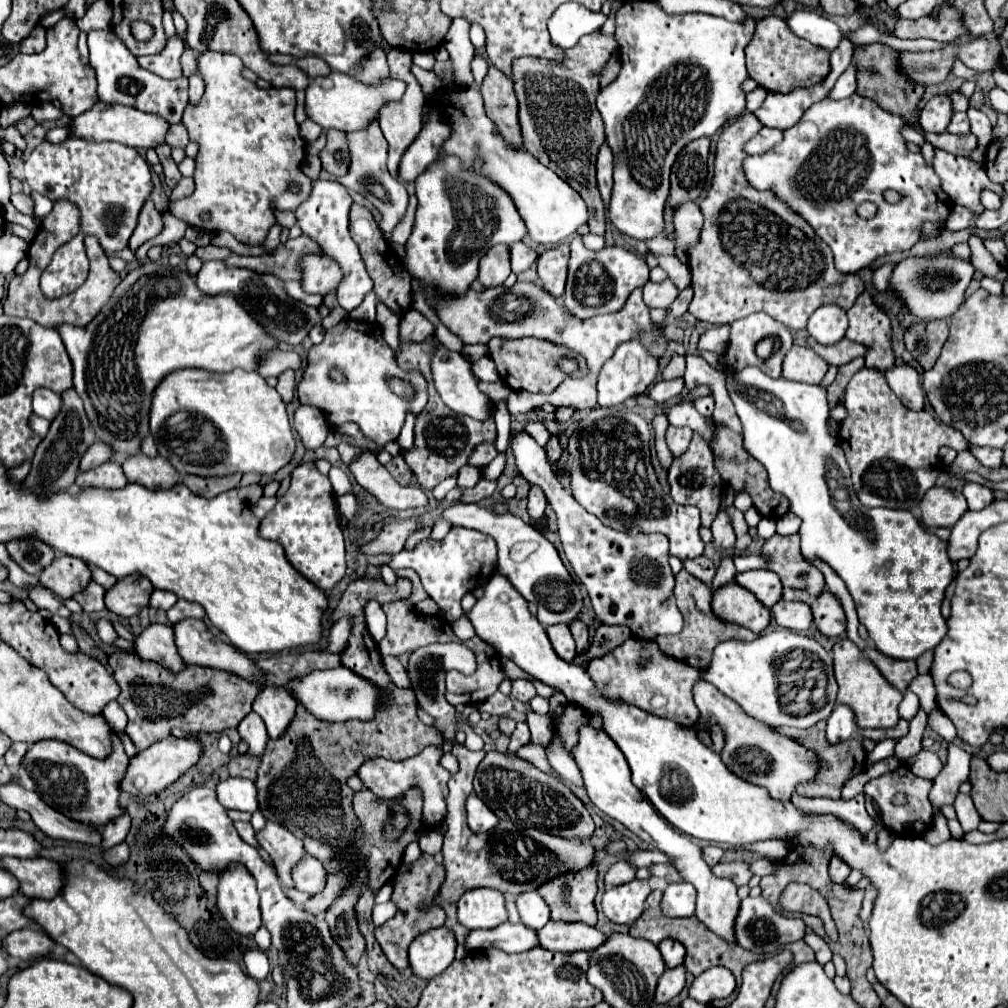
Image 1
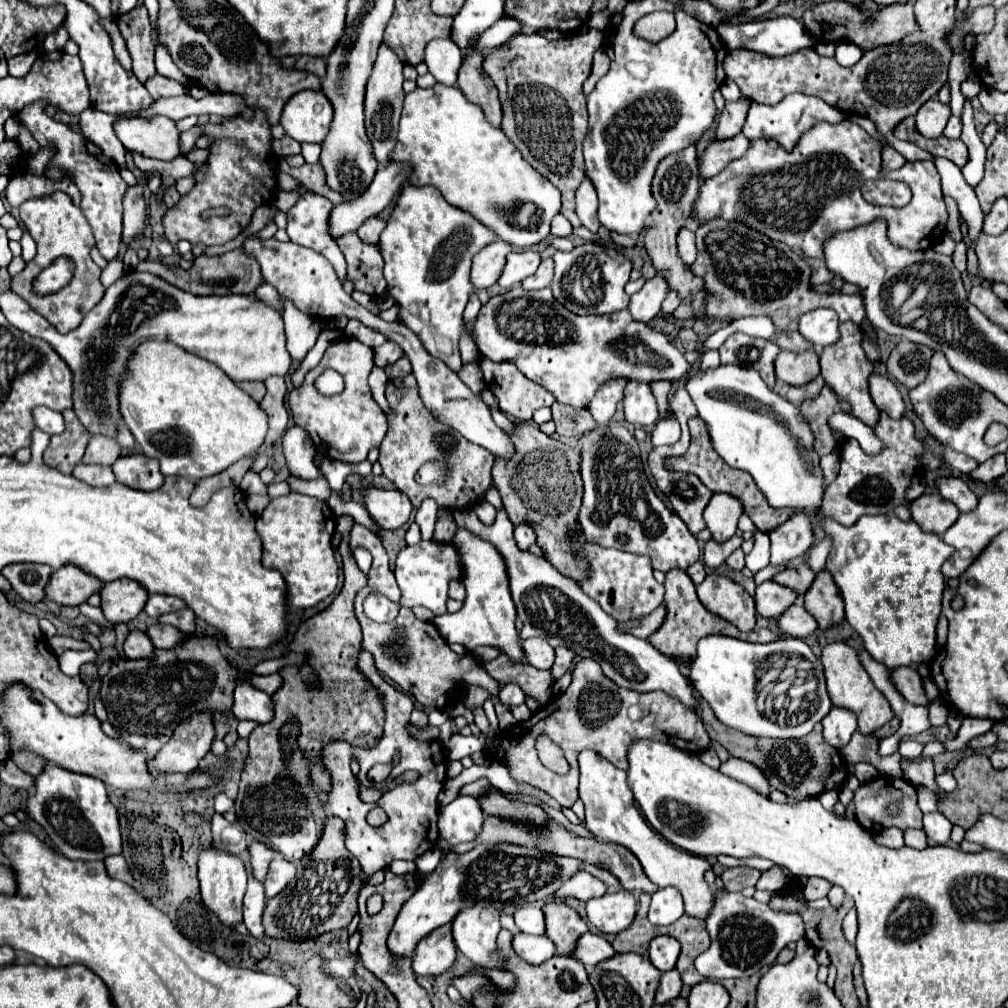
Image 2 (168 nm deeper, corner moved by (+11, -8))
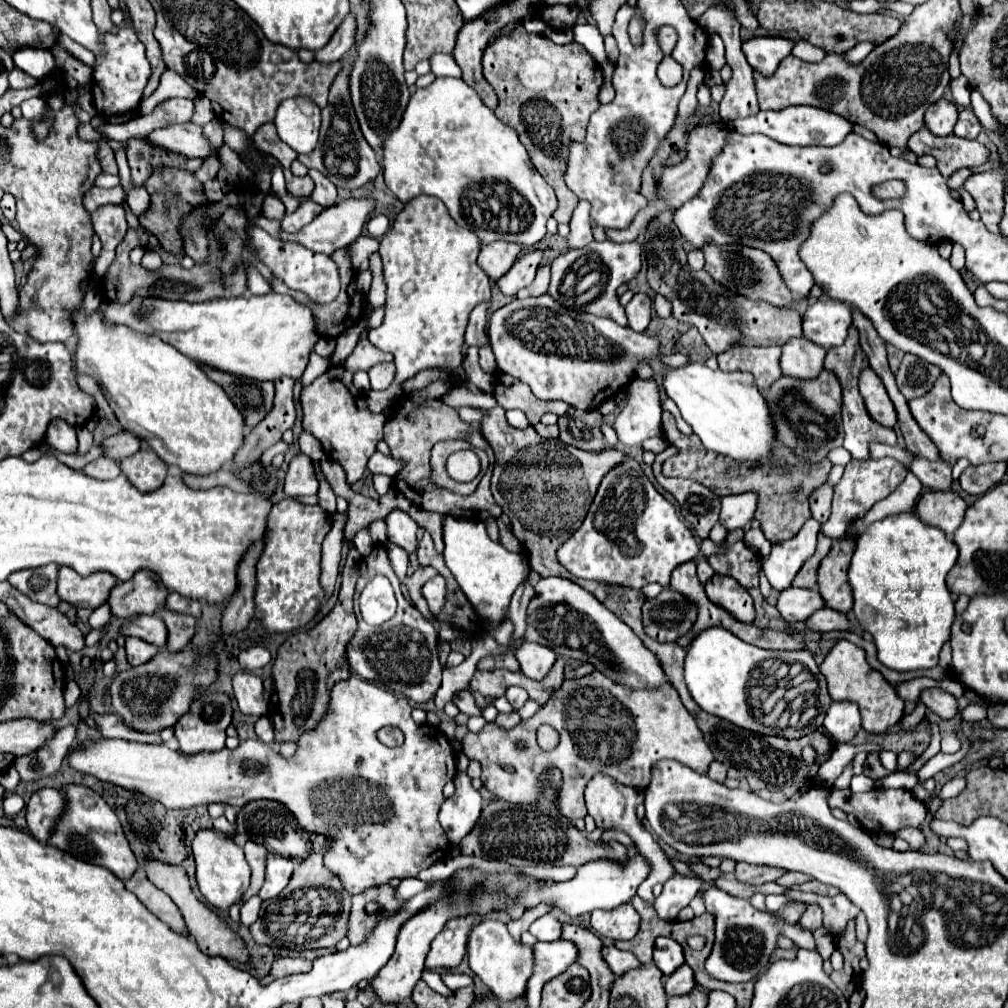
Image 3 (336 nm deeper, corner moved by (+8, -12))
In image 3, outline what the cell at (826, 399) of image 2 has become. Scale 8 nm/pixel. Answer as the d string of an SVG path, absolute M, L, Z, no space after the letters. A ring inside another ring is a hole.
M664 411L664 415L662 415L662 429L664 429L664 435L670 439L670 443L680 449L678 455L664 461L664 467L662 467L664 475L694 479L694 481L706 485L718 497L754 491L758 495L758 509L756 509L754 519L760 521L764 535L772 543L792 539L800 531L800 527L812 517L810 509L808 509L808 495L820 483L824 483L828 479L828 473L832 469L832 463L828 459L824 459L820 463L806 463L804 459L796 457L796 453L792 449L776 447L774 453L780 455L780 457L776 457L776 463L760 465L760 471L742 471L742 465L734 463L732 459L726 459L722 455L716 455L714 451L704 449L700 439L696 439L696 435L682 435L676 427L672 413L668 413L668 411ZM796 487L800 487L800 495L792 493Z

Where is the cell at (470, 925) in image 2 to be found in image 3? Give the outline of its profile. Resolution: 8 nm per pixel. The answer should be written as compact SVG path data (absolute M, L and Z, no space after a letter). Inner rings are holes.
M484 919L472 927L468 939L468 961L470 961L470 969L504 1001L522 997L526 993L526 981L530 979L534 967L532 949L524 945L516 945L506 925L498 919Z

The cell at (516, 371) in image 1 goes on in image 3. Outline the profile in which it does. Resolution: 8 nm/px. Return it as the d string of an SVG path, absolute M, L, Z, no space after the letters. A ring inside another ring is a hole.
M506 373L498 375L498 381L494 385L494 397L500 407L504 409L520 409L528 417L530 425L536 425L544 413L556 413L562 415L570 407L564 401L542 401L532 395L530 387L520 383L518 379L512 379Z

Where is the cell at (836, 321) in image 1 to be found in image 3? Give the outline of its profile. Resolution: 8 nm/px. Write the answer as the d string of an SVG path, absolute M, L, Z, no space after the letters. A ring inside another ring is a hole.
M818 299L804 315L804 337L812 343L830 349L846 339L850 327L850 307L834 299Z

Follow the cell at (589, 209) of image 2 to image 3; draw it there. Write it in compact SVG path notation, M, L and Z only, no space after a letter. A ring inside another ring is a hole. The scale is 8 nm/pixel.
M584 199L578 203L574 209L572 221L570 221L570 237L568 237L568 247L578 249L594 241L592 235L592 217L590 217L590 207L584 203Z

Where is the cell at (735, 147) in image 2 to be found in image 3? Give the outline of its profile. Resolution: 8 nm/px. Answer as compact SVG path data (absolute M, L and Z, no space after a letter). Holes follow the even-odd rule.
M696 127L690 131L690 139L686 145L686 159L684 163L678 163L678 167L666 167L660 183L658 183L658 201L654 201L654 205L648 205L644 211L640 211L636 215L636 219L632 221L632 225L628 229L616 231L616 229L608 229L608 239L616 241L616 243L624 243L624 241L634 241L640 233L640 229L654 217L658 215L662 209L678 209L684 201L692 199L692 195L696 195L696 191L700 191L700 187L704 185L704 179L708 177L712 159L716 155L720 155L720 151L724 149L724 143L728 139L728 127Z

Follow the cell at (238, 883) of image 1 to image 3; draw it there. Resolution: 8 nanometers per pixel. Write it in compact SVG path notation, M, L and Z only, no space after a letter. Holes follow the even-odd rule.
M200 829L192 841L192 851L196 859L196 879L204 899L222 911L228 911L234 903L242 903L242 895L250 887L250 865L234 839L220 835L214 829Z

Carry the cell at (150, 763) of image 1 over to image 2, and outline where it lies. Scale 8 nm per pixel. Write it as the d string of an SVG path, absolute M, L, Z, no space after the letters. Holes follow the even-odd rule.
M197 711L177 725L173 737L149 761L149 767L157 775L187 775L199 767L213 739L213 711Z

